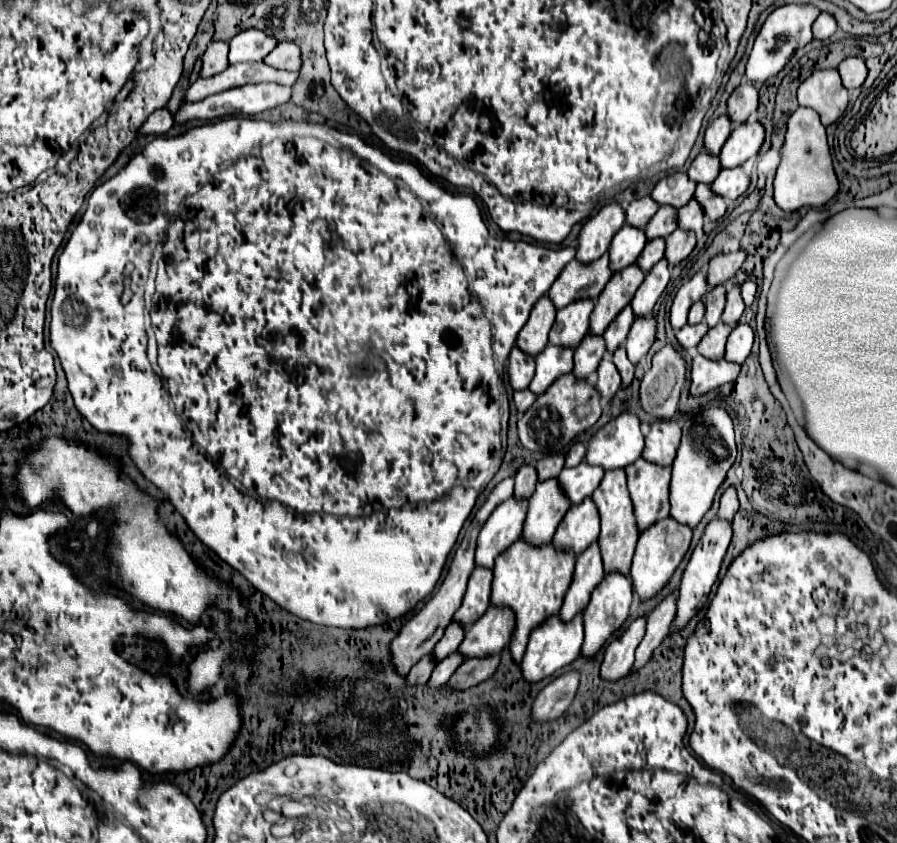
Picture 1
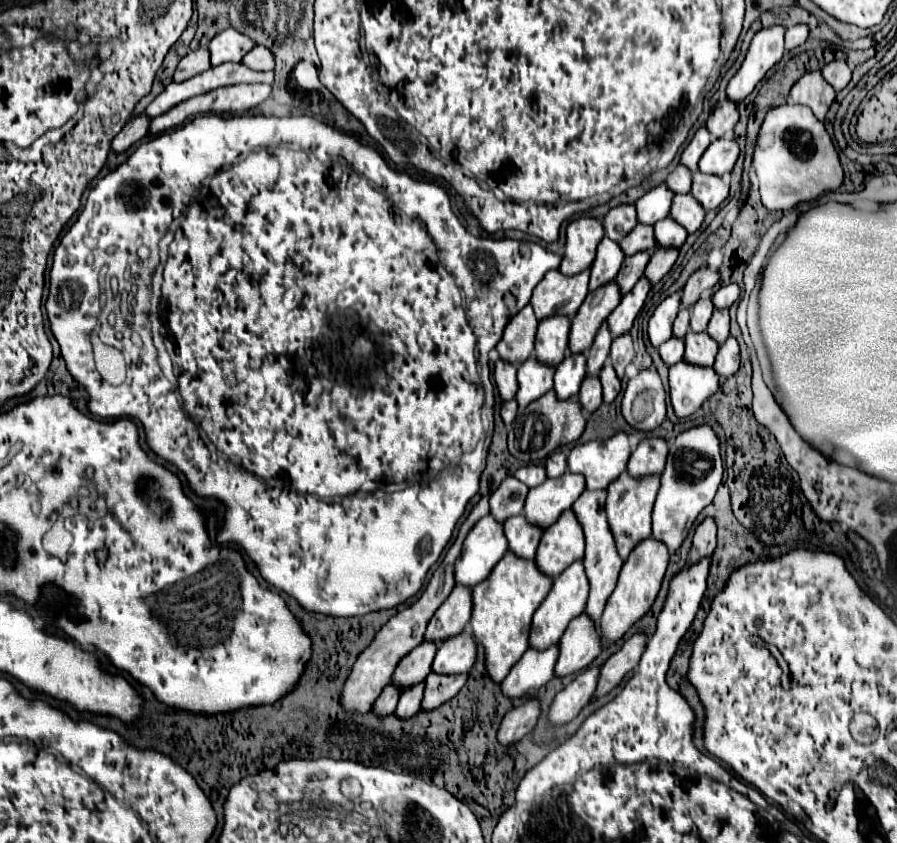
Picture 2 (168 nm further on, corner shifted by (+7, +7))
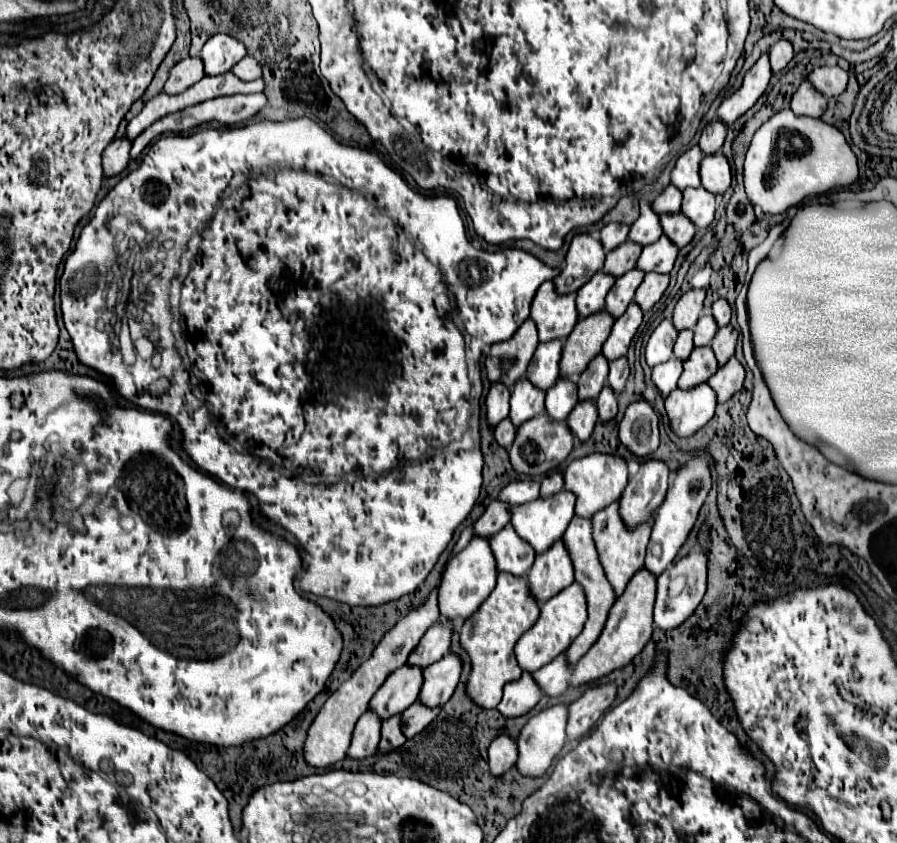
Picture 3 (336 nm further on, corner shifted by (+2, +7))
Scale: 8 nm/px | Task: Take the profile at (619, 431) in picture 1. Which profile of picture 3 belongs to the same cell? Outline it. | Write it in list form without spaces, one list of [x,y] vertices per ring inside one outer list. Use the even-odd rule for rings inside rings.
[[[591,453],[583,459],[575,459],[565,471],[565,491],[571,491],[575,495],[577,499],[575,515],[583,519],[589,519],[597,511],[615,503],[621,497],[625,487],[627,487],[627,465],[621,457],[613,457],[605,453]]]

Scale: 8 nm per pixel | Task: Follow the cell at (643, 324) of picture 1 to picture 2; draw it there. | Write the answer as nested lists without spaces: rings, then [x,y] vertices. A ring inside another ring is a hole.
[[[624,333],[622,337],[616,337],[612,341],[610,357],[612,357],[612,365],[614,365],[616,373],[618,373],[618,377],[624,377],[624,369],[634,357],[634,341],[632,341],[630,333]]]

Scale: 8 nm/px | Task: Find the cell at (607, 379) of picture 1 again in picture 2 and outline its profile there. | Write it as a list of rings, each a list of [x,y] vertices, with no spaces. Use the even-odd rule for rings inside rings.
[[[586,375],[578,393],[578,401],[584,405],[586,413],[592,413],[602,403],[602,383],[598,375]]]

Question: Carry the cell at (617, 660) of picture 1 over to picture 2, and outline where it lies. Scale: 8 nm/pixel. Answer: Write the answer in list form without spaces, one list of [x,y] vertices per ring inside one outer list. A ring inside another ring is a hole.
[[[600,667],[584,669],[566,689],[562,689],[550,707],[550,721],[552,723],[568,723],[572,721],[580,709],[592,699],[596,685],[598,685]]]

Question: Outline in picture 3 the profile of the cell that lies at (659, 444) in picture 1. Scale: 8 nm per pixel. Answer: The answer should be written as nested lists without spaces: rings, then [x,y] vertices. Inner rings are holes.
[[[647,461],[639,467],[639,473],[619,499],[619,517],[629,529],[649,521],[653,511],[659,509],[667,493],[667,481],[669,469],[665,463]]]

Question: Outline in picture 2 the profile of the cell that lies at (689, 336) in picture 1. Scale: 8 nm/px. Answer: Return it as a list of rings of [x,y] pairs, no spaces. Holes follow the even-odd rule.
[[[670,337],[666,343],[660,345],[660,355],[668,365],[678,363],[684,357],[684,339]]]

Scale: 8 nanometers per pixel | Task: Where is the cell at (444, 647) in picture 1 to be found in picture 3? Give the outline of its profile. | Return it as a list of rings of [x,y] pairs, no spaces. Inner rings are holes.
[[[403,665],[401,669],[391,673],[391,677],[387,677],[387,681],[379,687],[379,691],[373,695],[369,703],[369,709],[381,721],[385,721],[413,705],[417,701],[421,685],[421,669],[407,669],[407,665]]]

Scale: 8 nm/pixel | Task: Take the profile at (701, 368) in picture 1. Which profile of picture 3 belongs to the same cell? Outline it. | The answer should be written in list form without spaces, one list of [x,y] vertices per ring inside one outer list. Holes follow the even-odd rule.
[[[707,383],[691,389],[691,393],[675,389],[665,399],[665,411],[671,431],[677,437],[691,437],[707,425],[707,421],[715,413],[715,405],[715,393],[711,393],[711,387]]]

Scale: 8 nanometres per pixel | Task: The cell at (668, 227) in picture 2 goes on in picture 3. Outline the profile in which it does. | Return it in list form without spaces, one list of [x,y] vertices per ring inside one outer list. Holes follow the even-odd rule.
[[[661,237],[659,241],[655,241],[655,245],[647,245],[637,261],[637,269],[643,273],[669,273],[673,269],[675,257],[677,257],[675,245],[671,245],[671,241],[667,241],[665,237]]]

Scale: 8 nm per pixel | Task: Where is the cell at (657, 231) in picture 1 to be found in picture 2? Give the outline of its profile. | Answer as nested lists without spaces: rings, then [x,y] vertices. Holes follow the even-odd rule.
[[[636,225],[622,241],[622,249],[626,255],[634,255],[638,251],[648,251],[648,249],[654,249],[654,227],[652,225]]]

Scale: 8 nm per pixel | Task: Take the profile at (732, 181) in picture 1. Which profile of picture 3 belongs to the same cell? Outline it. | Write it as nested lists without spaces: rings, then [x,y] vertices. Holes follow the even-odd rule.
[[[703,187],[699,189],[685,189],[683,191],[683,203],[681,203],[681,213],[691,219],[691,223],[697,229],[705,229],[711,225],[713,215],[717,207],[717,197],[707,193]]]

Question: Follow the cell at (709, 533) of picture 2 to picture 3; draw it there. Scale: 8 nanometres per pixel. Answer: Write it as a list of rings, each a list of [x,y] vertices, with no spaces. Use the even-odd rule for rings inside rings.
[[[691,551],[685,559],[669,565],[663,575],[657,579],[657,599],[655,599],[655,613],[653,625],[663,631],[677,629],[685,619],[693,615],[697,605],[705,595],[707,583],[707,557],[703,551]]]

